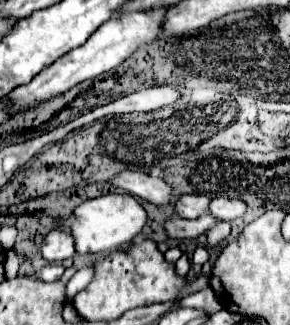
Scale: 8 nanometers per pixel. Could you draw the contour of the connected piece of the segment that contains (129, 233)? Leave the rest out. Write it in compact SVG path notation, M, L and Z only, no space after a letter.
M106 194L106 196L86 200L74 208L74 222L70 226L70 232L74 236L78 254L92 254L92 252L106 252L106 250L112 252L132 242L136 234L140 234L144 224L146 224L146 210L136 202L134 196Z

